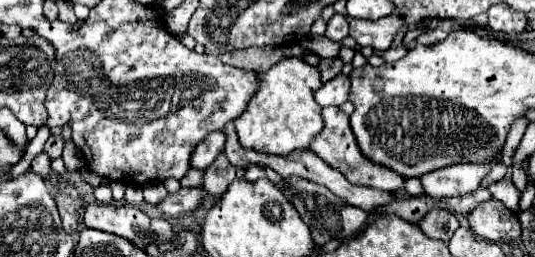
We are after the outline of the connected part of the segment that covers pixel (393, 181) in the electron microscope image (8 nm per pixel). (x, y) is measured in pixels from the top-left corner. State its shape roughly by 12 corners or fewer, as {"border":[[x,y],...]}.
{"border":[[322,109],[308,149],[354,185],[394,191],[404,179],[364,159],[346,113]]}

